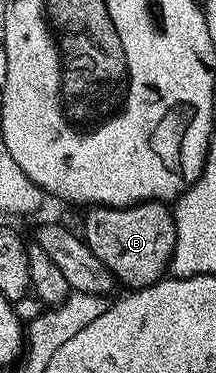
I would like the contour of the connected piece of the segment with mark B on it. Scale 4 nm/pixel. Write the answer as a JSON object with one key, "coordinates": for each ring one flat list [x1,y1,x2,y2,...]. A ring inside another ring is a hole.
{"coordinates":[[142,201,139,205,98,205,87,210,82,236,104,268,129,290,145,289,169,272,176,242,176,218,163,201]]}

